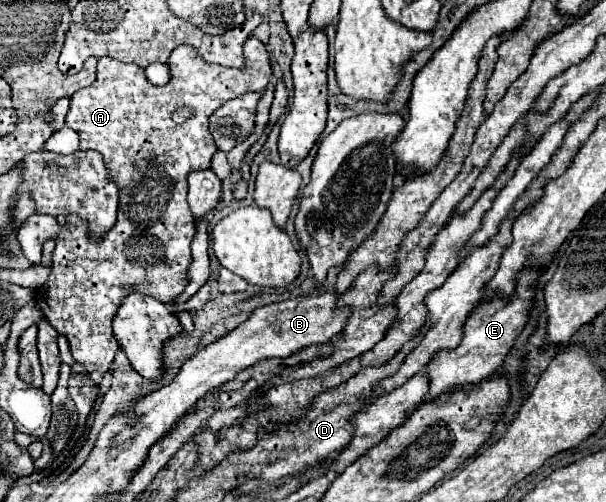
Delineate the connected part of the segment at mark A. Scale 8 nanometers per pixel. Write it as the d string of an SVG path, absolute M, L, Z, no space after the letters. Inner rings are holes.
M250 37L244 45L246 67L244 69L230 69L214 63L202 61L196 49L190 45L180 45L170 55L170 69L172 79L166 87L154 87L146 81L144 69L138 65L128 65L118 59L102 57L98 59L98 79L84 89L78 89L72 95L70 111L66 115L66 125L72 127L80 135L80 149L82 151L98 151L110 173L110 181L118 185L120 205L118 205L118 219L110 233L102 237L102 241L90 241L88 225L80 217L68 215L66 225L60 227L48 215L32 215L28 217L22 227L18 229L18 241L28 259L42 255L42 245L50 239L56 241L52 259L52 271L48 281L40 289L38 305L50 325L66 335L70 343L70 351L74 361L84 365L92 377L92 381L100 383L102 375L110 369L114 355L119 345L112 333L112 319L123 296L130 291L138 291L144 295L152 295L162 303L172 303L186 287L186 271L192 263L190 243L196 233L194 217L190 213L186 193L188 193L188 173L196 169L208 169L212 155L216 153L214 139L208 131L208 117L228 99L244 95L248 91L262 91L270 81L270 61L264 43ZM176 107L192 107L194 115L184 125L176 125L172 121L172 111Z

